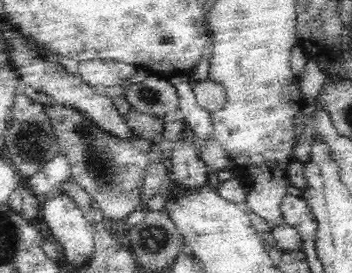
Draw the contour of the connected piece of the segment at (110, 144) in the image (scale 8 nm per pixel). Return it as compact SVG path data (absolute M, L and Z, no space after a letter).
M44 102L43 112L48 116L53 125L56 137L62 151L67 151L72 166L72 179L74 185L80 185L97 201L106 219L121 220L127 218L134 210L144 209L145 206L139 201L139 183L141 182L141 169L148 163L160 163L158 157L162 153L159 144L156 148L148 150L145 143L127 143L123 139L116 139L99 129L96 129L84 116L70 109L54 103Z

